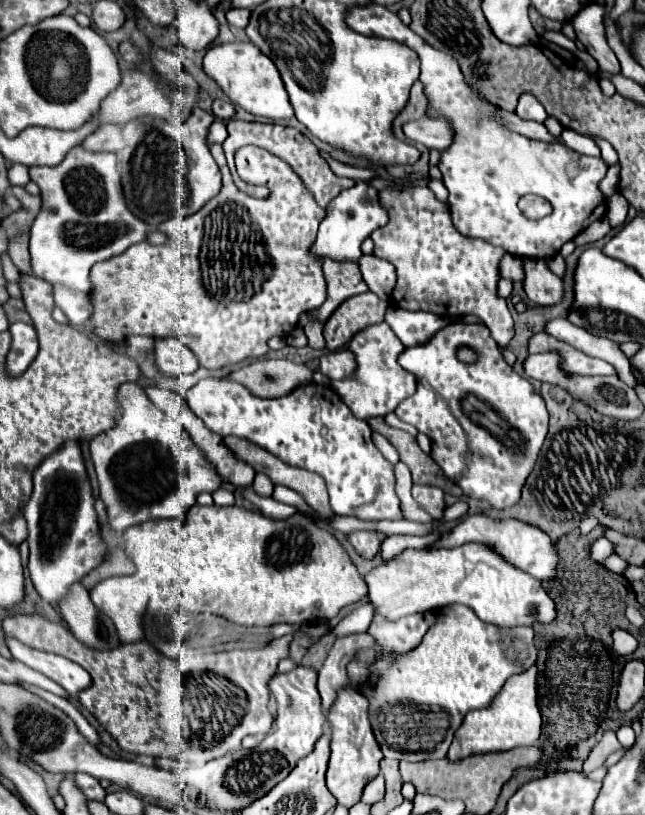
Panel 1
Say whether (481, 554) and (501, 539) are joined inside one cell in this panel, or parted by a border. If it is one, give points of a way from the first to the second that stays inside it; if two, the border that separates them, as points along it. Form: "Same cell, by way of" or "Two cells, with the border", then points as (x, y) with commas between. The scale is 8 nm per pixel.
Two cells, with the border (434, 545), (447, 546), (447, 548), (471, 542), (491, 545), (512, 565), (526, 570), (526, 573), (530, 573), (530, 575), (533, 575), (542, 582)

